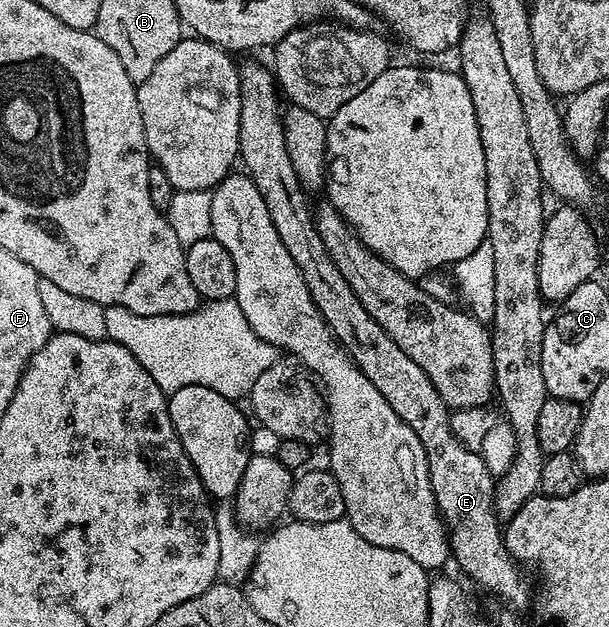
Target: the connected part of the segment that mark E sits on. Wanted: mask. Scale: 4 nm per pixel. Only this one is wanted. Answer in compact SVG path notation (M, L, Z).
M249 63L246 67L242 66L240 72L240 162L245 162L244 170L267 204L271 221L275 221L275 233L279 233L279 241L287 245L291 261L295 261L303 273L303 281L325 318L325 324L333 332L333 338L357 364L367 381L383 393L387 405L391 405L402 421L415 429L415 437L419 437L427 453L431 489L435 493L441 520L449 532L452 562L457 562L483 590L498 595L505 602L502 604L513 609L522 609L528 603L530 606L529 583L521 573L520 564L505 547L503 527L494 509L495 477L487 469L480 451L463 446L459 437L455 437L449 427L450 408L445 406L443 397L435 393L431 377L427 377L427 373L423 373L423 369L419 369L419 365L415 365L415 361L411 361L411 357L407 357L407 353L403 353L403 349L387 337L371 313L367 313L367 309L357 302L351 285L343 281L343 273L335 269L335 261L331 261L317 232L311 203L309 207L305 200L308 199L307 192L299 185L299 177L295 177L295 169L287 153L283 133L283 99L272 70L268 66Z

